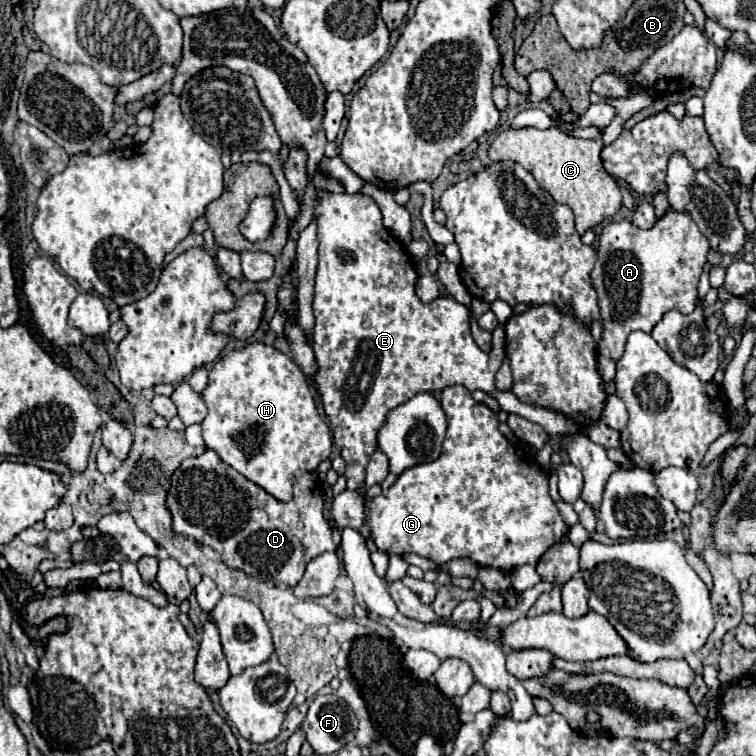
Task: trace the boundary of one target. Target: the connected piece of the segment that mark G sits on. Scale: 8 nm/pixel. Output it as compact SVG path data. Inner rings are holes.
M456 384L444 388L440 404L448 420L440 458L404 470L388 490L368 502L366 524L372 540L378 550L386 554L412 552L436 564L454 558L470 558L478 566L492 566L506 572L524 564L536 564L552 544L560 542L560 530L562 540L570 530L548 494L548 476L542 472L534 456L516 450L506 436L500 434L496 414L488 406L474 402L464 386Z

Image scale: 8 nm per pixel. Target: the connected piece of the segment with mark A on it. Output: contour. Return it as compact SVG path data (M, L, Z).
M670 208L664 216L656 218L654 226L648 230L642 230L628 220L604 226L598 238L596 264L590 274L602 316L602 340L598 352L618 360L632 330L650 334L666 312L694 312L698 300L696 286L708 252L710 244L698 230L690 212L676 212Z

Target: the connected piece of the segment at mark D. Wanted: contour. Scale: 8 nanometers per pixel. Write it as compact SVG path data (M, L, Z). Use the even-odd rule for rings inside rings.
M206 450L202 456L186 458L176 468L166 492L166 508L172 514L176 534L214 548L230 568L290 588L300 582L310 560L336 550L330 524L324 518L322 488L312 472L296 480L296 494L290 502L280 502L224 464L216 452Z

